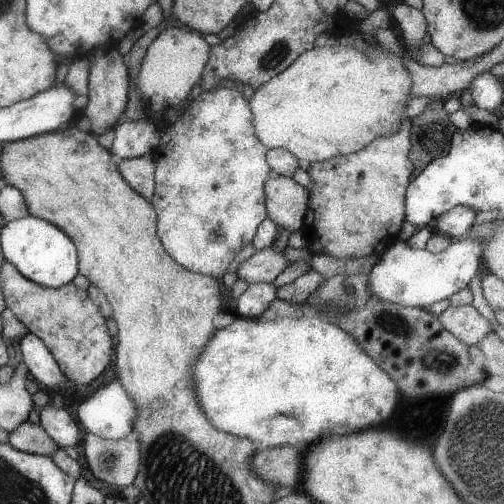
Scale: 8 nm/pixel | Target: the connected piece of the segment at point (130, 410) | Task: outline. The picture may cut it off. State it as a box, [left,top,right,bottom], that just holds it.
[80,378,136,440]

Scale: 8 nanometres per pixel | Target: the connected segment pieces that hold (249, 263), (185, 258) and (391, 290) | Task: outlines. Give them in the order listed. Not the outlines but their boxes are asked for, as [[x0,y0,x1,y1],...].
[[236,245,289,284],[152,84,273,277],[368,231,484,309]]

